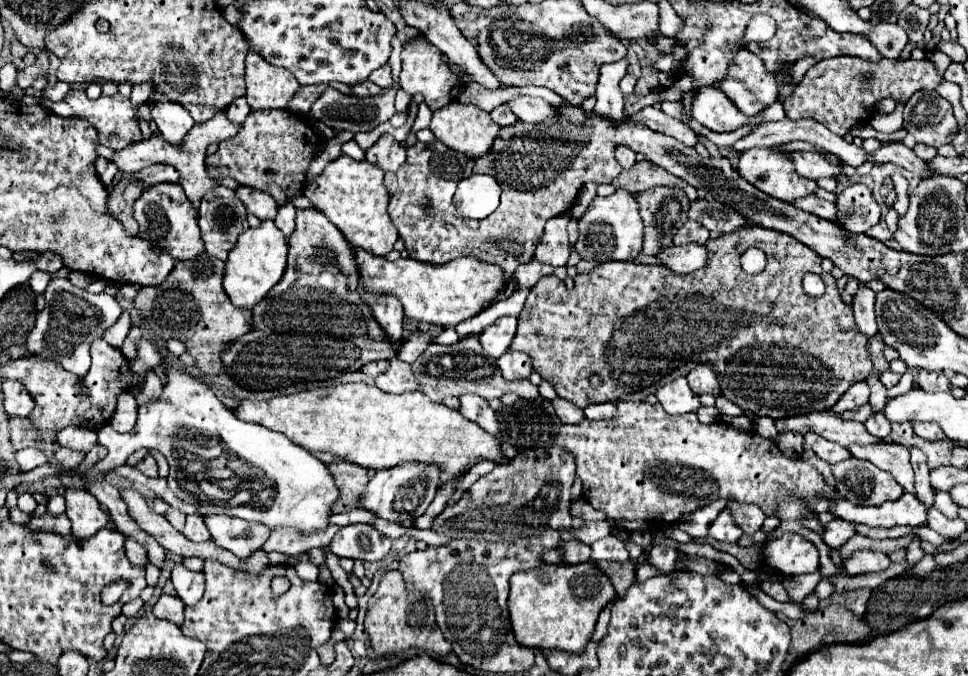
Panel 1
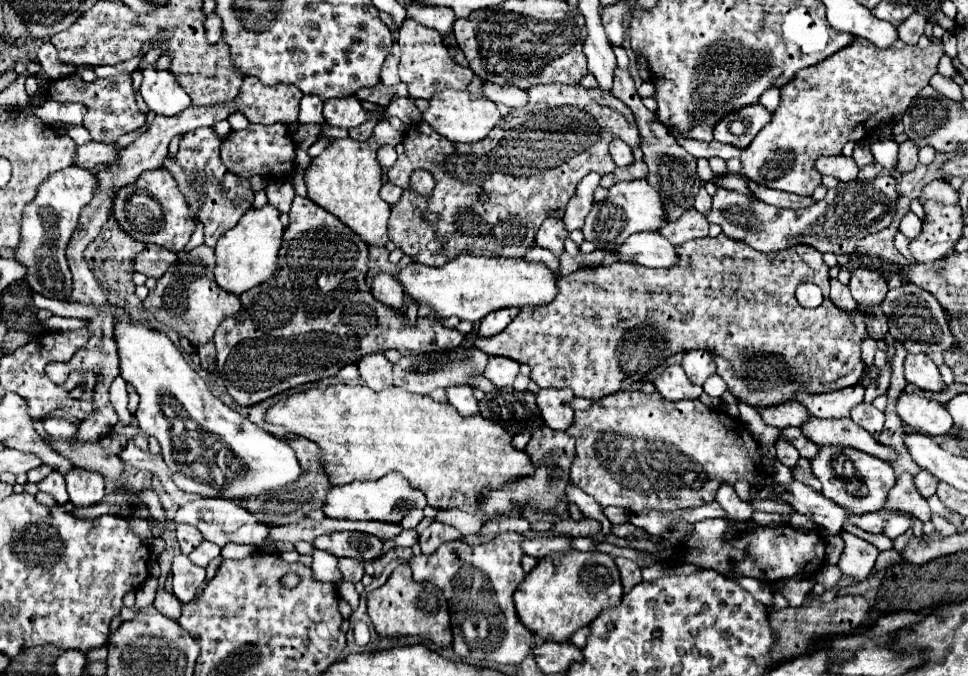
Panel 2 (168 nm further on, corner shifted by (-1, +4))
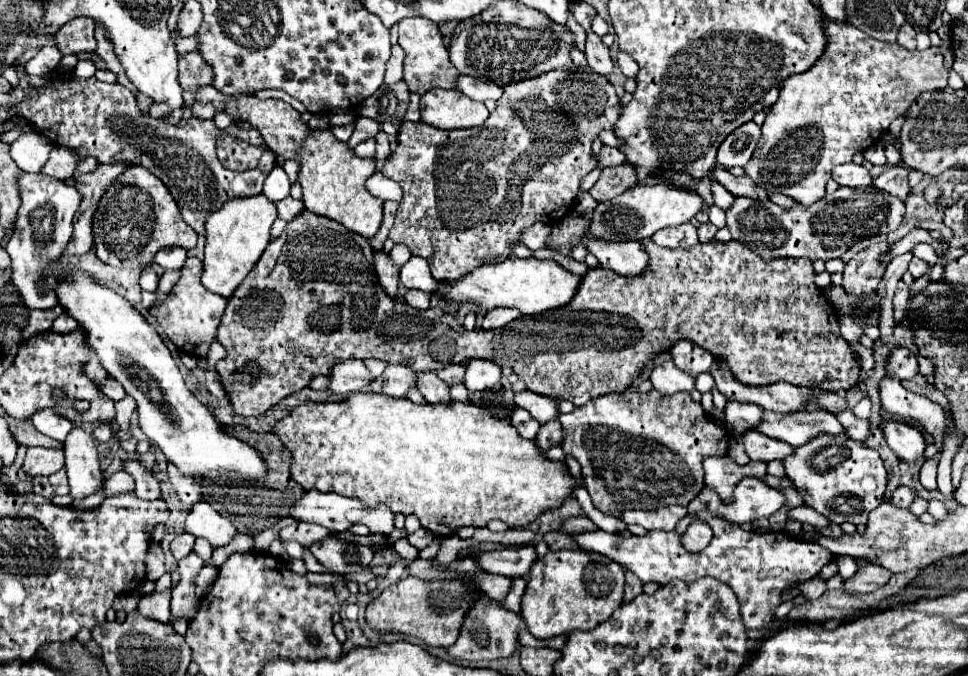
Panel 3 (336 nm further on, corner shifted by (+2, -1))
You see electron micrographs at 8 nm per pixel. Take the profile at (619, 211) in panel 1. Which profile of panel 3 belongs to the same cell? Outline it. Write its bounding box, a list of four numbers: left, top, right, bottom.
[587,183,701,241]

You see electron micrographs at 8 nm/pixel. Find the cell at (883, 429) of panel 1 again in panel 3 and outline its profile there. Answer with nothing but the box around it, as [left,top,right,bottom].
[837,411,869,443]

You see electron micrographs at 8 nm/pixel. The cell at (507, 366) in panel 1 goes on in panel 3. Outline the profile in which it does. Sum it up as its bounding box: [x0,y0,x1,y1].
[465,359,501,393]

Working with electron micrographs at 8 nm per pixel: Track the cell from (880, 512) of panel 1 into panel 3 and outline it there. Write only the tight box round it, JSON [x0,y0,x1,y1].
[689,477,787,523]

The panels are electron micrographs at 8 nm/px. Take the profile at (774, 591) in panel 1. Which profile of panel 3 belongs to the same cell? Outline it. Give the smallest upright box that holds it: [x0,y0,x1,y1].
[801,577,827,601]

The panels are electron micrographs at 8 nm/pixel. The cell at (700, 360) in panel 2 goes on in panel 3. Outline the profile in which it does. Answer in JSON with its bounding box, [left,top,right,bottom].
[671,341,715,377]

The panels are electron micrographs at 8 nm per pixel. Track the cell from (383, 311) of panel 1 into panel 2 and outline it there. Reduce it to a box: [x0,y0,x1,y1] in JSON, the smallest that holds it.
[372,272,404,310]

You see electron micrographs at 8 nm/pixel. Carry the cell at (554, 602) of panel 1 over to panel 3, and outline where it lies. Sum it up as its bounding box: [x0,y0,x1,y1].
[521,551,623,639]

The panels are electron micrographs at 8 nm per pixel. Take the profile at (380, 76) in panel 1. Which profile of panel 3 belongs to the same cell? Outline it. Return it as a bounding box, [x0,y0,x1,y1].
[385,45,405,85]

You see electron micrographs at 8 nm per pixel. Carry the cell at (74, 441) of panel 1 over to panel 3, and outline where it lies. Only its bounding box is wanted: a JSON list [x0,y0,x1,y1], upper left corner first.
[31,409,73,441]

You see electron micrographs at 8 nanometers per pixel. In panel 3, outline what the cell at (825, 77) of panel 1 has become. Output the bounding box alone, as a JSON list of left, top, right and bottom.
[745,17,947,205]

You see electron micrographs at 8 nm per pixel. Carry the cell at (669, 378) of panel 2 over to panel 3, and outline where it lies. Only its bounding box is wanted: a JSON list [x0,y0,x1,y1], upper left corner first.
[651,361,695,395]

